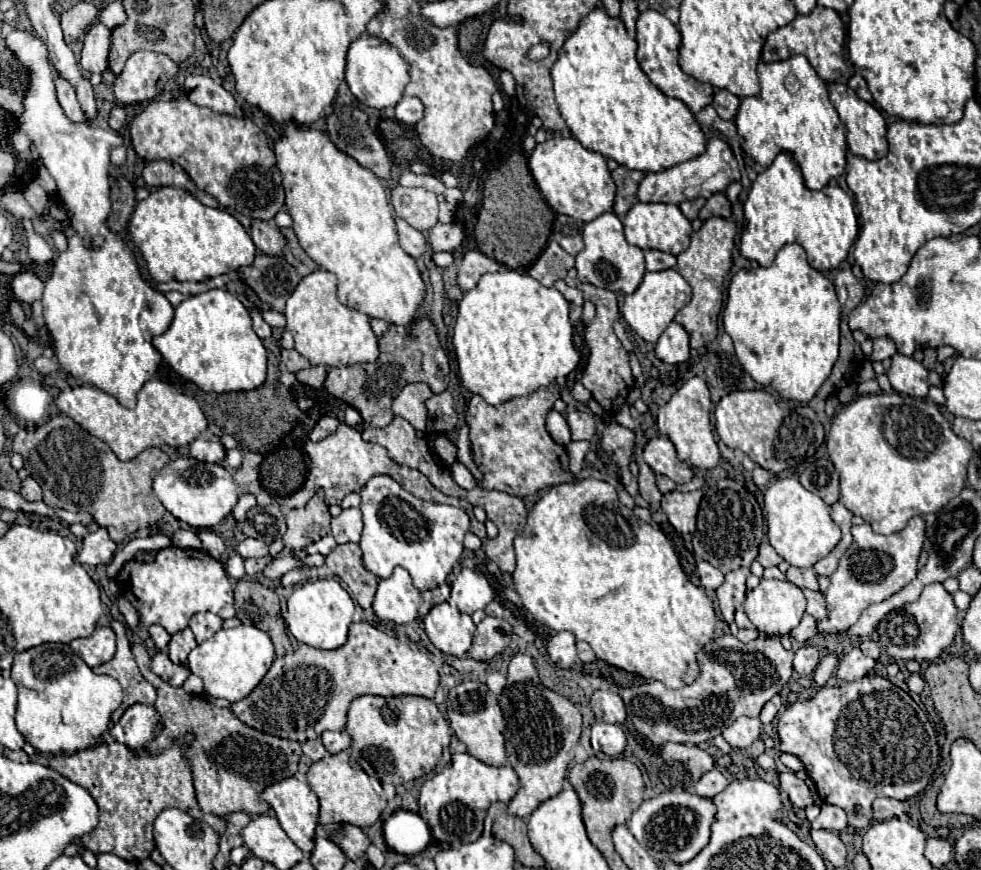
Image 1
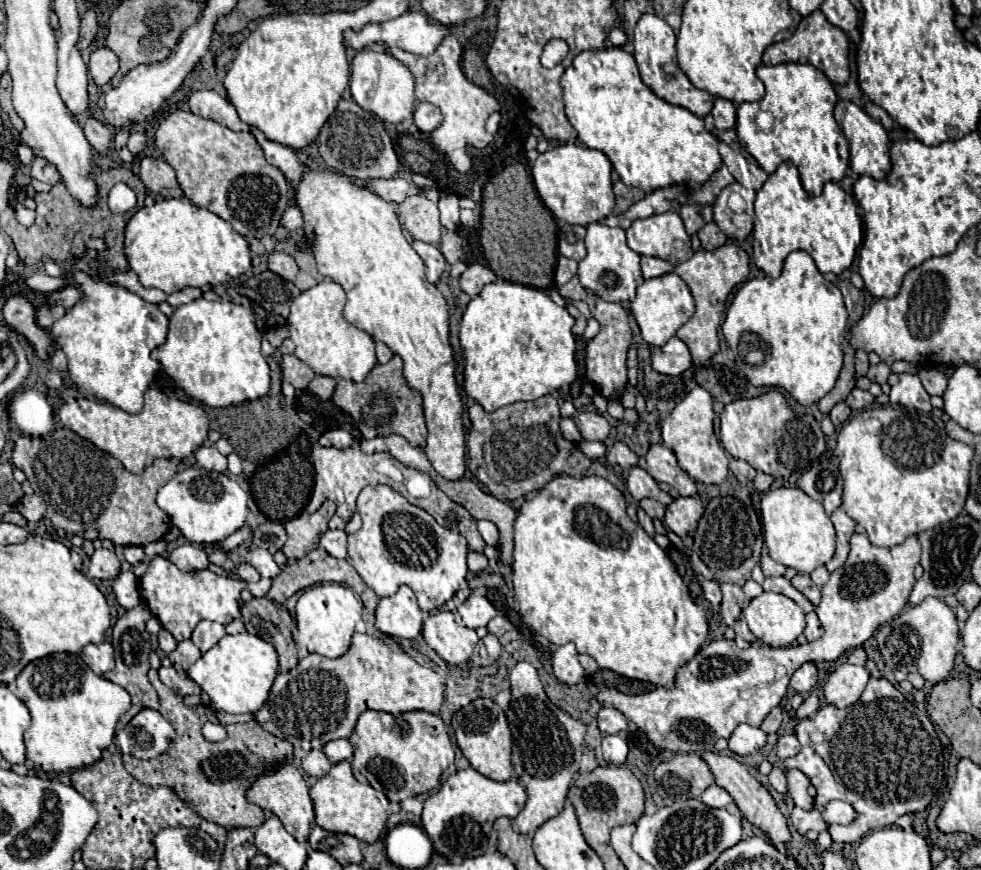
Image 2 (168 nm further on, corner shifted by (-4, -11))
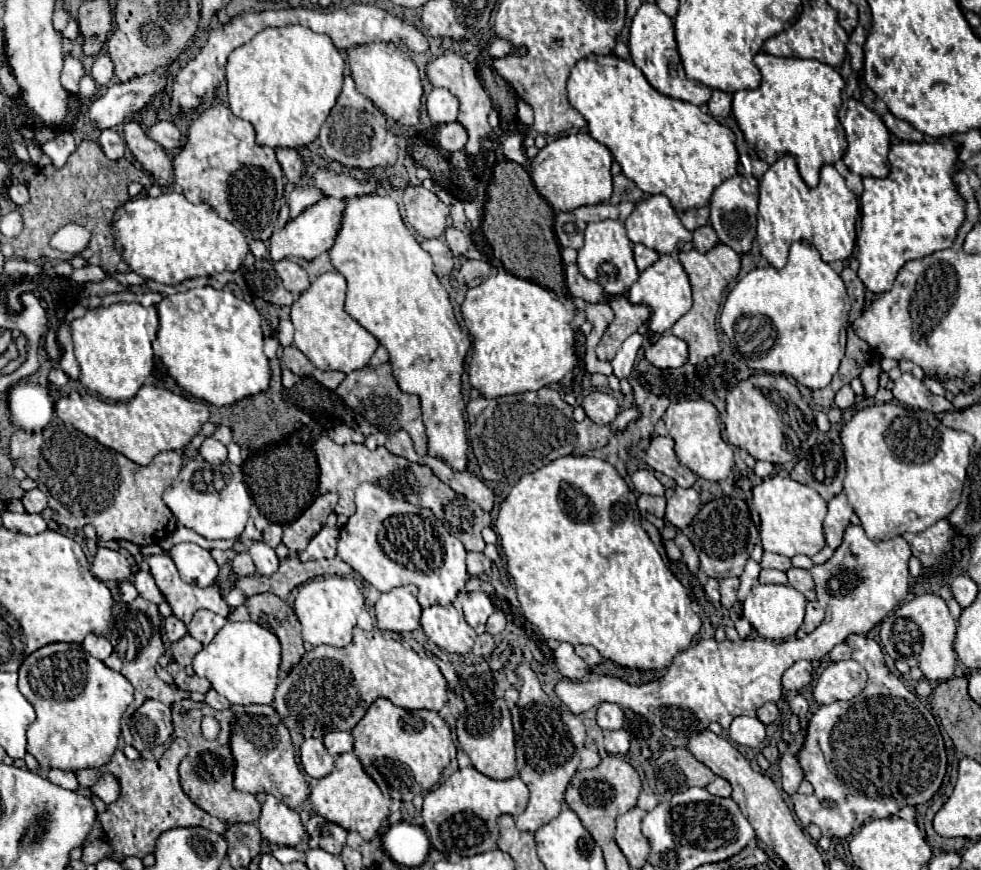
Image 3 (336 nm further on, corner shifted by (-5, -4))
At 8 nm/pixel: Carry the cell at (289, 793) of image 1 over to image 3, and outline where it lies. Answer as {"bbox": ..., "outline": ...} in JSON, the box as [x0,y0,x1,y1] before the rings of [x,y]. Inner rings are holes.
{"bbox":[231,713,309,811],"outline":[[[237,713],[231,733],[231,745],[233,745],[233,757],[237,761],[235,781],[233,781],[235,789],[253,795],[267,793],[277,797],[289,809],[301,811],[305,799],[309,797],[309,783],[305,775],[299,771],[299,765],[293,755],[293,743],[283,723],[271,725],[267,717]]]}

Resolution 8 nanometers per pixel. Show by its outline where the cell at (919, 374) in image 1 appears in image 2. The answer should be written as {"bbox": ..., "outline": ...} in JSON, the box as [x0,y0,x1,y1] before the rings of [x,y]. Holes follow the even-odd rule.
{"bbox":[890,374,930,412],"outline":[[[900,374],[900,382],[890,390],[890,404],[900,404],[908,410],[930,412],[930,396],[916,374]]]}

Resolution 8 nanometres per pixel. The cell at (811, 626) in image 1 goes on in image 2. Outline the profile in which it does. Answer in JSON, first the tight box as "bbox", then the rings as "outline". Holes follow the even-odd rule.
{"bbox":[798,612,824,644],"outline":[[[808,612],[808,614],[806,614],[806,628],[804,628],[802,636],[798,638],[798,642],[804,644],[804,642],[818,640],[818,638],[822,636],[822,632],[824,632],[824,628],[822,628],[822,624],[820,624],[816,612]]]}

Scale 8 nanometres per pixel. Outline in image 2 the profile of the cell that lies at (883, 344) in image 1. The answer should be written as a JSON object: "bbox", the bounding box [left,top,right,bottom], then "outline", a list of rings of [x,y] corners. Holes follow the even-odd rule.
{"bbox":[866,362,890,386],"outline":[[[880,362],[876,366],[870,366],[870,370],[868,370],[866,376],[870,378],[870,382],[878,382],[880,386],[884,386],[886,380],[888,380],[888,374],[890,374],[890,366],[884,364],[884,362]]]}

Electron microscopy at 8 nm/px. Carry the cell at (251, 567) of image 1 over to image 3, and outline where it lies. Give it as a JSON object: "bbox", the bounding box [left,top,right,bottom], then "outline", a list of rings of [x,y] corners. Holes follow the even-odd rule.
{"bbox":[231,553,255,577],"outline":[[[237,553],[235,559],[231,561],[231,567],[233,567],[233,571],[235,571],[239,577],[243,577],[243,575],[253,575],[253,573],[255,573],[255,565],[253,565],[249,553]]]}

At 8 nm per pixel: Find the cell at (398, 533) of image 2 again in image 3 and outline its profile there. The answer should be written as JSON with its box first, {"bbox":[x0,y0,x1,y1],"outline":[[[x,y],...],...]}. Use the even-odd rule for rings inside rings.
{"bbox":[337,483,469,609],"outline":[[[361,483],[355,491],[355,503],[357,503],[357,513],[349,517],[347,525],[341,529],[337,555],[345,563],[349,563],[369,585],[373,585],[383,593],[391,591],[393,587],[413,583],[419,587],[419,605],[423,609],[431,605],[449,605],[463,589],[465,581],[469,579],[469,573],[465,569],[463,543],[445,529],[445,525],[433,515],[431,509],[425,507],[419,509],[403,499],[395,499],[381,485]]]}

